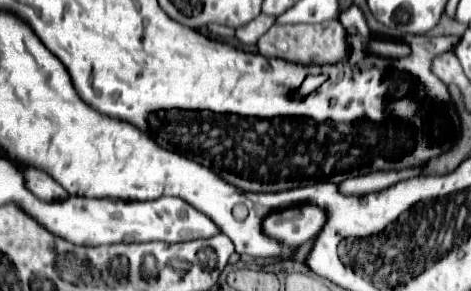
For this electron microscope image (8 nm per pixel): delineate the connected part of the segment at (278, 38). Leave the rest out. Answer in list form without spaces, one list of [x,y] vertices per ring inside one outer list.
[[[325,21],[317,25],[273,25],[257,43],[257,49],[263,57],[285,59],[297,65],[335,65],[351,51],[345,43],[347,31],[339,21]]]

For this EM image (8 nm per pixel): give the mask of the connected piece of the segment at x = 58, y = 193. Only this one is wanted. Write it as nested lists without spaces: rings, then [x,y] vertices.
[[[27,167],[23,169],[23,175],[25,175],[25,183],[29,191],[33,191],[33,195],[37,195],[43,201],[65,201],[69,197],[69,193],[45,171]]]

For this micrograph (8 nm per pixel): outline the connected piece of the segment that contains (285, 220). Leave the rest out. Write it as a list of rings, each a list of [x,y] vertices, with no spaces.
[[[299,205],[283,211],[275,211],[265,217],[263,231],[291,247],[299,247],[315,237],[327,221],[327,213],[317,205]]]

